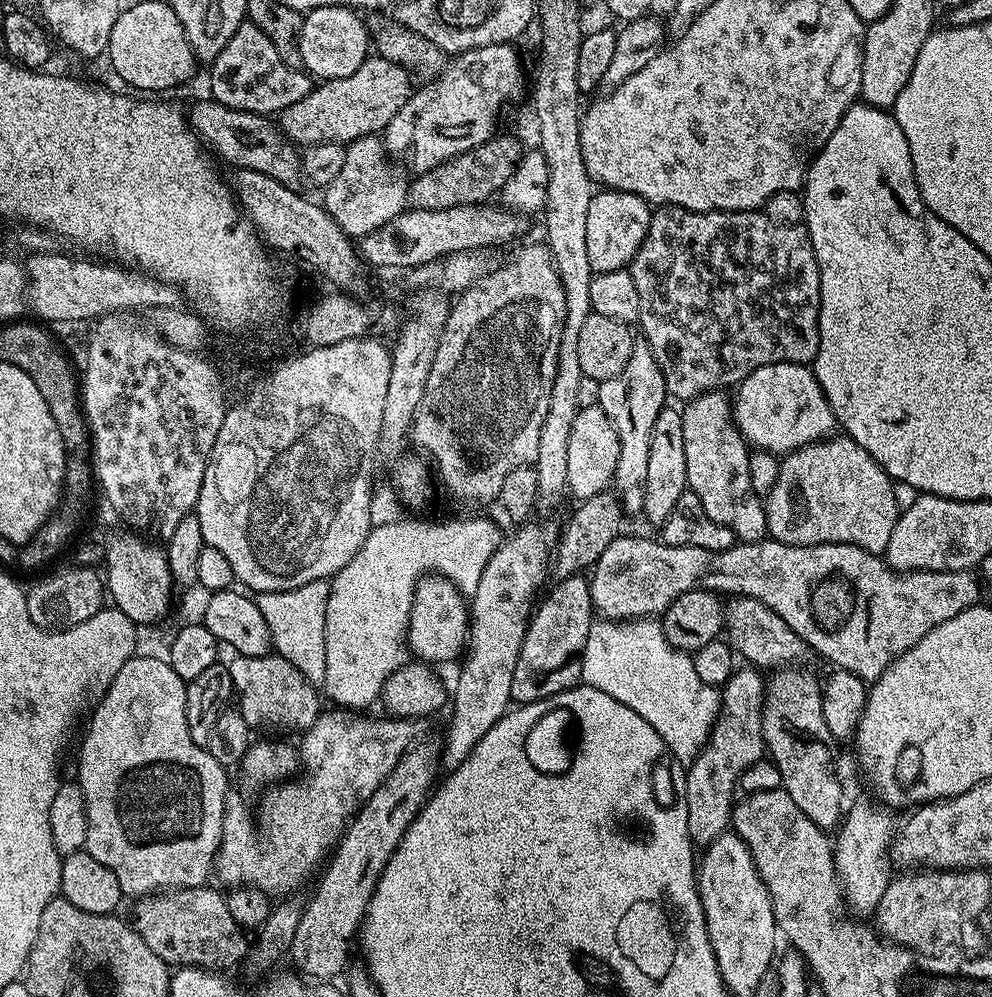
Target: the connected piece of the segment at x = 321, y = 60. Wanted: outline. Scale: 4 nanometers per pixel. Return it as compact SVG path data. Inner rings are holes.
M322 6L307 13L300 22L300 53L304 63L303 71L321 81L346 78L346 74L354 74L354 70L358 70L358 66L362 66L362 62L370 55L370 28L368 32L360 16L363 15L357 9L342 6Z

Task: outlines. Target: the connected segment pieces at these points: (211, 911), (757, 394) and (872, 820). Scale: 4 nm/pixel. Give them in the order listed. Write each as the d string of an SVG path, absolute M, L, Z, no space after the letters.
M201 886L199 888L177 888L169 890L163 894L153 894L151 896L141 896L135 901L136 920L134 927L137 934L162 958L169 966L179 966L181 968L207 968L210 972L220 972L228 970L241 963L248 955L250 940L244 936L245 929L241 928L238 922L234 922L234 917L228 909L227 899L223 895L212 889L212 886Z
M790 362L763 364L758 366L758 370L754 370L754 374L741 380L735 392L732 419L736 429L753 449L773 454L787 454L795 448L831 437L837 431L836 416L830 410L830 402L826 402L826 394L817 382L815 371L811 367Z
M864 800L858 801L852 809L849 807L838 828L840 837L834 840L832 857L836 863L836 877L840 880L847 907L860 918L875 913L890 879L890 849L892 837L898 831L898 820L892 817L895 815L887 807L879 807L875 808Z

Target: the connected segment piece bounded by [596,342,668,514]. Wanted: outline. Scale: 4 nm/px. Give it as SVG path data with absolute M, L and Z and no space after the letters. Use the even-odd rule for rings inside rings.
M643 342L633 343L632 353L622 374L600 381L596 403L606 418L610 418L618 434L618 466L614 470L611 487L619 497L620 507L625 513L643 513L646 469L650 463L650 434L654 434L654 421L666 407L667 396L668 391L662 372L658 370L658 362L654 362L654 354Z

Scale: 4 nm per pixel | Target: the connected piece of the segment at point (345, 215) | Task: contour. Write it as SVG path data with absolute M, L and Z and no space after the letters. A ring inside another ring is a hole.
M379 135L363 136L352 141L345 147L344 153L346 158L342 162L342 170L334 182L323 189L322 203L347 236L359 238L378 230L378 226L390 222L390 218L405 211L410 180L390 159Z

